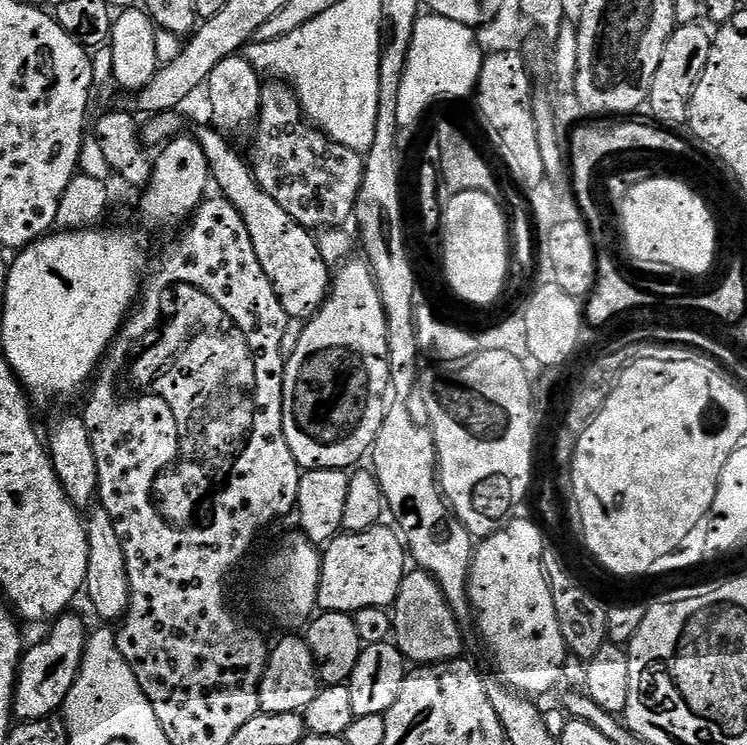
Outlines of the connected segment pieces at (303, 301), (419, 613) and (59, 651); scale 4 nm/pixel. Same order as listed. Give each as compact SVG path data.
M215 127L200 128L194 132L194 139L200 143L201 150L208 159L208 171L211 179L221 188L223 199L228 200L242 214L246 222L246 230L250 230L250 238L254 242L254 254L258 254L258 263L266 270L266 278L270 278L270 286L274 286L274 294L278 294L278 302L282 302L282 310L286 310L288 319L312 319L330 291L330 265L323 261L319 253L319 242L309 229L302 227L254 178L249 161L244 160L232 149L232 144L224 132Z
M416 568L405 573L392 613L393 639L407 661L423 666L463 655L459 619L453 614L436 580L423 569Z
M72 615L57 616L51 625L52 633L41 644L33 648L31 645L21 657L14 697L14 716L17 721L46 720L63 709L80 673L90 637L90 628L84 625L83 618Z

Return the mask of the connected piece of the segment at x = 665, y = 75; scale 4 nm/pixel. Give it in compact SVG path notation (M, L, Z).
M700 22L679 25L670 34L666 50L662 50L662 62L658 62L658 74L654 74L654 82L648 95L650 109L652 108L653 114L657 116L655 119L661 125L687 125L692 95L702 78L702 70L706 70L706 62L710 62L712 49L713 33L707 32L702 25Z

